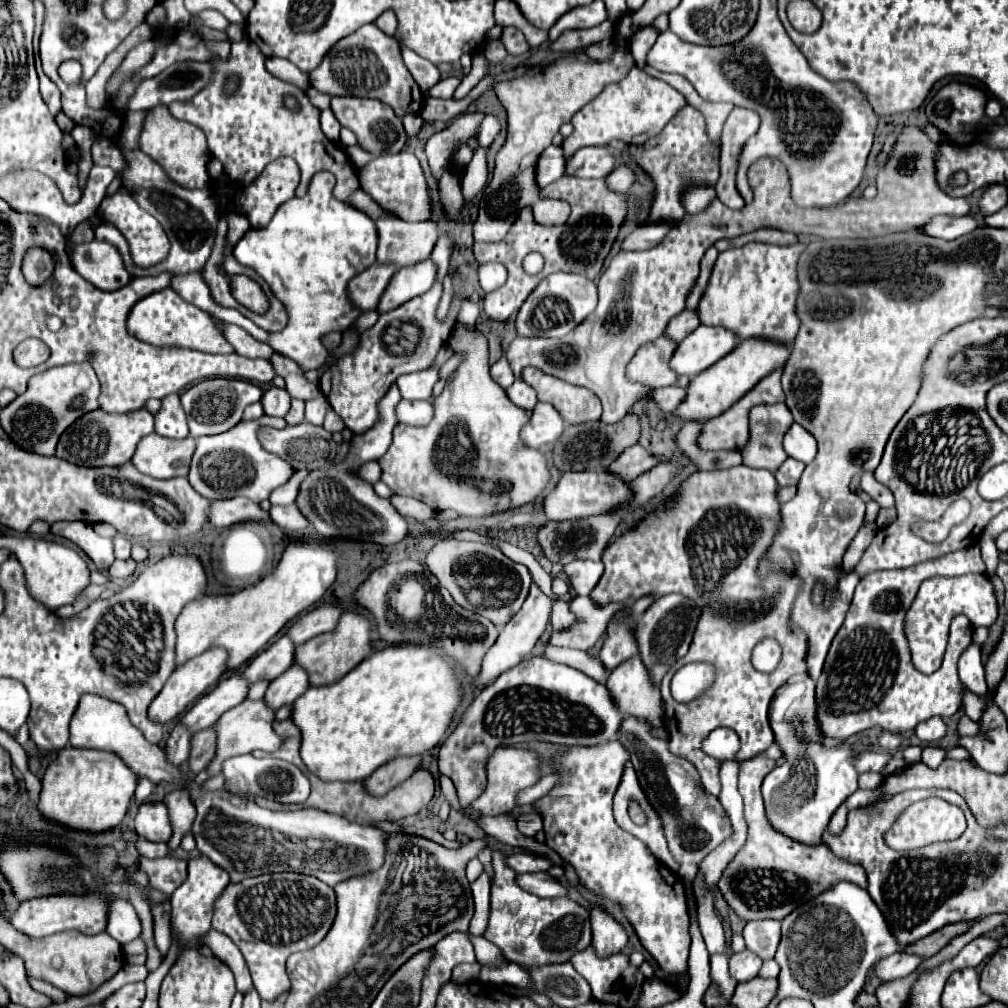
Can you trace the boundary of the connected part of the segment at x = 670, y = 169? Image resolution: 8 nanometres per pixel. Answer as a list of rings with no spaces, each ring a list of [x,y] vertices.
[[[684,105],[664,127],[662,131],[664,139],[648,139],[642,147],[640,145],[630,145],[630,153],[636,157],[636,161],[654,177],[656,183],[656,199],[650,209],[650,221],[660,221],[660,219],[682,219],[686,215],[682,203],[680,203],[680,193],[684,191],[686,185],[690,183],[704,183],[704,185],[714,185],[720,177],[720,149],[710,141],[706,133],[706,119],[698,109]]]

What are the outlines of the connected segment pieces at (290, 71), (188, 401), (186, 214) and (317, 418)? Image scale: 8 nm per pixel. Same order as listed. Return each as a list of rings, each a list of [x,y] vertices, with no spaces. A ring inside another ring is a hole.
[[[278,57],[267,58],[265,66],[275,77],[280,77],[280,79],[284,79],[288,83],[294,83],[294,85],[298,85],[302,89],[308,89],[308,85],[310,85],[308,75],[302,73],[296,65],[292,65],[286,59]]]
[[[206,379],[202,383],[196,383],[188,391],[180,395],[182,407],[188,417],[190,437],[202,437],[202,435],[218,435],[228,429],[232,429],[236,423],[242,421],[242,411],[246,405],[260,401],[262,389],[250,381],[242,379]]]
[[[132,151],[132,153],[124,153],[126,161],[128,161],[128,169],[122,171],[124,175],[124,181],[122,183],[128,183],[130,187],[130,193],[132,197],[140,203],[142,209],[146,209],[152,217],[158,219],[158,223],[164,227],[166,235],[170,237],[170,253],[168,257],[158,263],[158,265],[152,265],[148,269],[140,269],[138,265],[134,265],[134,261],[130,259],[130,249],[128,249],[128,243],[126,239],[122,237],[122,233],[112,225],[112,223],[104,223],[104,225],[98,225],[96,229],[96,239],[104,239],[112,245],[118,247],[120,255],[122,257],[128,257],[128,273],[134,277],[142,277],[142,275],[158,275],[162,271],[170,271],[174,275],[180,275],[180,273],[192,273],[192,271],[198,271],[204,267],[204,263],[208,261],[210,253],[212,253],[212,245],[214,245],[214,237],[216,237],[216,227],[218,227],[218,205],[216,205],[216,199],[212,195],[210,189],[184,189],[180,185],[176,185],[168,175],[166,171],[154,161],[150,159],[146,153],[142,151]]]
[[[318,397],[318,399],[306,401],[306,421],[312,423],[312,425],[322,425],[328,407],[330,405],[328,405],[326,397]]]

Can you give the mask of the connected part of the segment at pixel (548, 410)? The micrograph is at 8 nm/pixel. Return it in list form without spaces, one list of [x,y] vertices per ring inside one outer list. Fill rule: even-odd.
[[[538,403],[532,411],[528,425],[522,429],[522,441],[528,447],[552,445],[564,433],[566,421],[550,403]]]

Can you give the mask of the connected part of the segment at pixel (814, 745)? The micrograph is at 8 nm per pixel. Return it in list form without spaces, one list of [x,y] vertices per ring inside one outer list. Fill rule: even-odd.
[[[796,675],[778,689],[770,703],[770,723],[776,743],[786,763],[768,773],[762,783],[762,797],[770,823],[784,835],[806,845],[820,843],[832,813],[858,789],[858,771],[854,759],[858,753],[872,751],[874,745],[840,745],[826,747],[820,739],[814,703],[816,681],[808,675]]]

